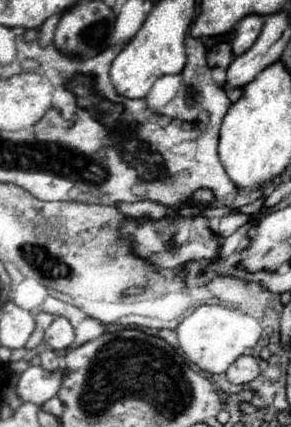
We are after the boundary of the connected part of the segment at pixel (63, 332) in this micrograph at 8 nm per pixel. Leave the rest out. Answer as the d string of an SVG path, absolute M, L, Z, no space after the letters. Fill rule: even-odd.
M57 316L45 330L45 342L53 350L67 350L73 344L73 326L67 318Z

